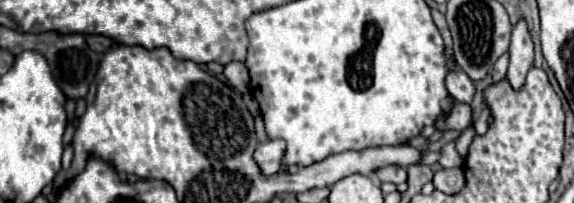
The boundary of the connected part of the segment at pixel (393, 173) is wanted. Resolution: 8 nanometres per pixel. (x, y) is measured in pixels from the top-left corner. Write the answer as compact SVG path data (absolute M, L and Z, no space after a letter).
M386 167L386 171L376 171L376 177L380 181L390 181L394 185L400 185L400 183L408 181L408 173L402 171L400 167Z

